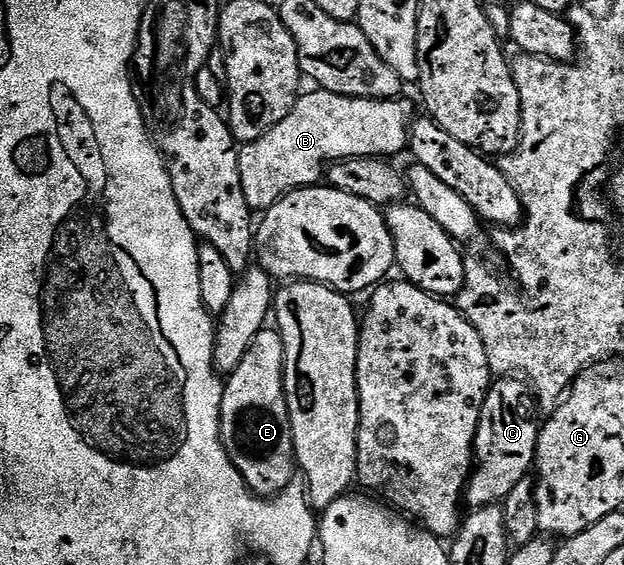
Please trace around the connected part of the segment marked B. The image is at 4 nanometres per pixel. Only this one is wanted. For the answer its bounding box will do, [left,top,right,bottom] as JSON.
[237,90,416,213]

